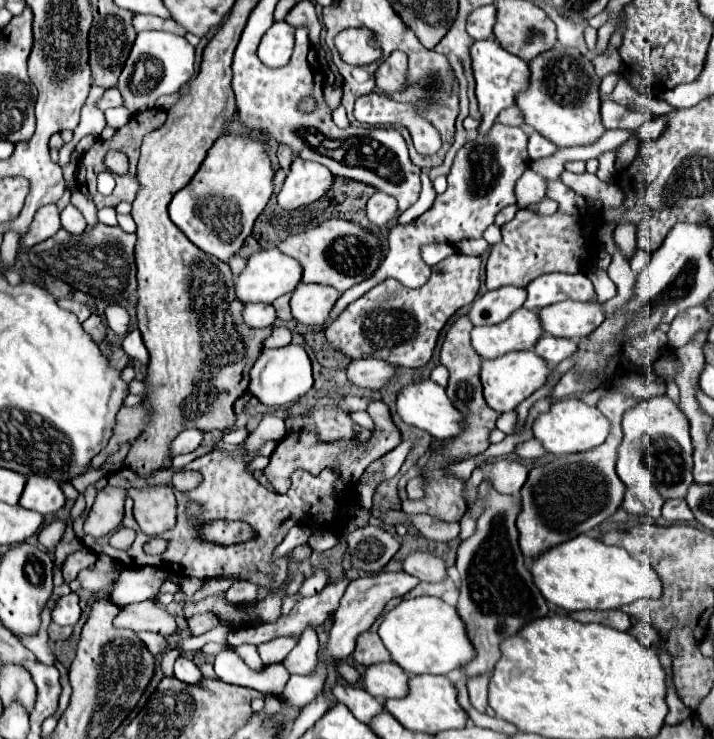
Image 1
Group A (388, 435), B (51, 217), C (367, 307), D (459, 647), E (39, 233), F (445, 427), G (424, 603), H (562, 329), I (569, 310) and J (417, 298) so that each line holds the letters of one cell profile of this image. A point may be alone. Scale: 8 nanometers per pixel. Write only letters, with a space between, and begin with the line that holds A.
A
B E
C J
D G
F
H I

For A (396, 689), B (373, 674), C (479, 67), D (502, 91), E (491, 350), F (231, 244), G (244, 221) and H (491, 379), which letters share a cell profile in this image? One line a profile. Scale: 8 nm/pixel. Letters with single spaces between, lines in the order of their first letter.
A B
C D
E
F G
H

